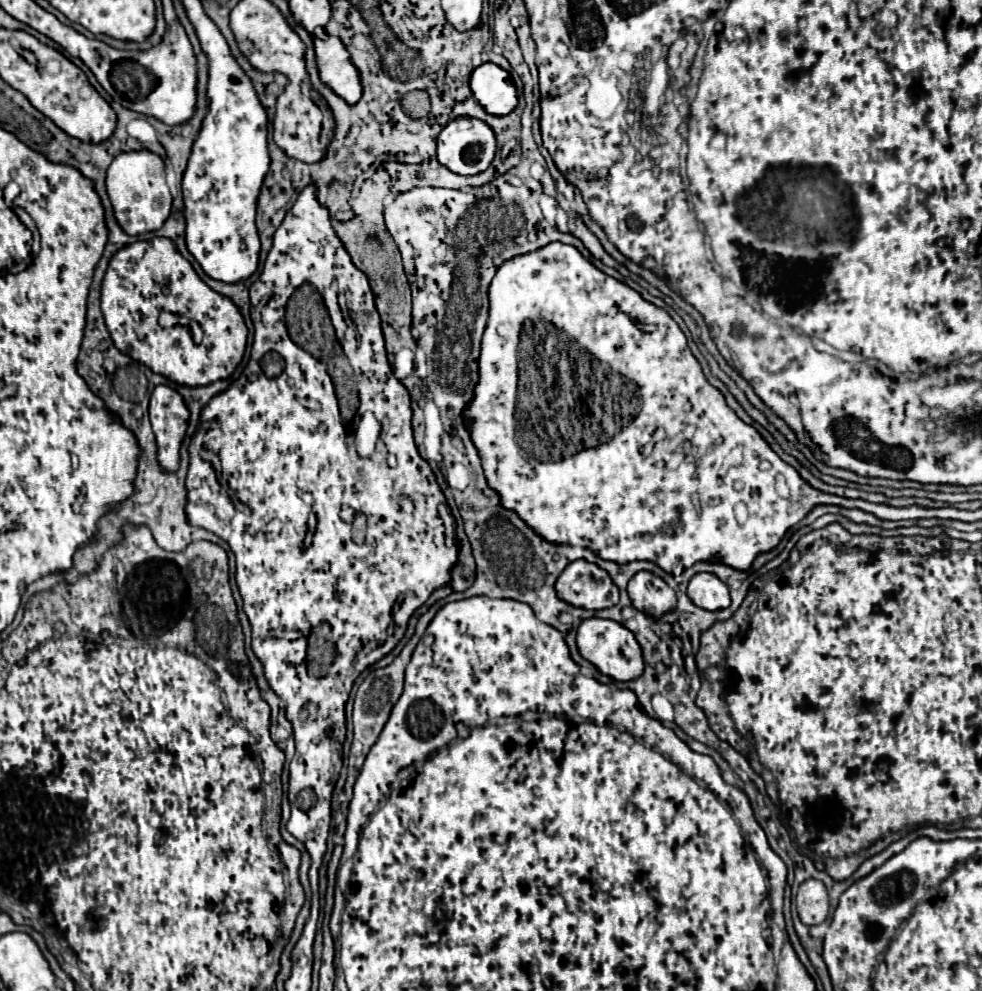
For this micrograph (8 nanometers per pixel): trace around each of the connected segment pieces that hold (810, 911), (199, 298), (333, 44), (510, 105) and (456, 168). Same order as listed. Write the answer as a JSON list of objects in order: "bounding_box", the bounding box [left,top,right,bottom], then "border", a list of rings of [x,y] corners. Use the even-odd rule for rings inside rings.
[{"bounding_box":[796,879,830,925],"border":[[[808,879],[800,883],[798,895],[796,895],[796,907],[800,921],[804,925],[818,925],[826,921],[828,911],[830,911],[830,901],[828,901],[828,891],[822,881],[818,879]]]},{"bounding_box":[102,237,248,387],"border":[[[154,237],[150,241],[136,241],[132,245],[122,247],[112,259],[106,269],[104,281],[102,281],[102,313],[108,325],[108,331],[114,339],[114,345],[130,355],[134,361],[142,361],[148,369],[152,369],[158,375],[164,375],[172,383],[188,385],[188,387],[200,387],[210,385],[218,379],[226,379],[234,373],[238,363],[242,361],[247,344],[248,329],[244,323],[244,317],[240,315],[238,307],[224,295],[210,289],[194,271],[194,267],[178,253],[172,239],[166,237]],[[162,311],[170,311],[174,315],[186,315],[194,321],[198,321],[204,329],[202,343],[194,343],[190,337],[184,337],[184,329],[164,329],[158,325],[158,315]]]},{"bounding_box":[314,37,362,105],"border":[[[330,37],[326,41],[314,39],[316,63],[320,69],[320,79],[346,103],[354,105],[362,97],[362,81],[360,71],[350,59],[344,43],[338,37]]]},{"bounding_box":[470,63,518,115],"border":[[[482,63],[474,69],[470,89],[492,115],[508,115],[518,105],[518,91],[510,73],[494,63]]]},{"bounding_box":[438,117,496,175],"border":[[[456,117],[450,121],[438,137],[438,161],[458,175],[478,175],[486,171],[496,155],[496,137],[494,131],[480,119]]]}]

